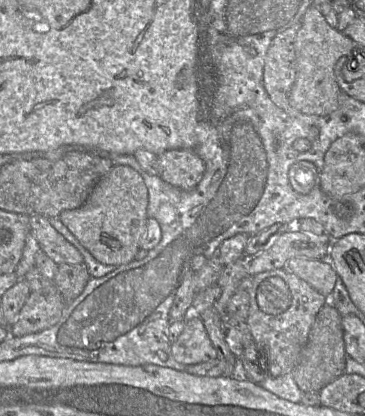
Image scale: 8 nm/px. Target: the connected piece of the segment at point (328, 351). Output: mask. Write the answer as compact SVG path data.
M327 302L315 317L308 340L291 375L303 392L318 392L345 373L346 358L342 315L334 306Z

